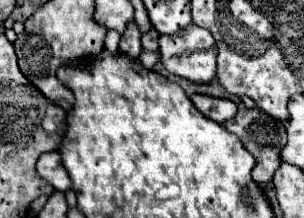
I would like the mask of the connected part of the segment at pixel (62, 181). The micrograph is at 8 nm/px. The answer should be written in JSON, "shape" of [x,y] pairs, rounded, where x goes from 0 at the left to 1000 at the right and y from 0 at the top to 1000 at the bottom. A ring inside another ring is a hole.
{"shape":[[[188,693],[141,702],[141,720],[122,739],[122,794],[155,821],[188,876],[227,876],[234,867],[234,821],[201,748],[201,711]]]}

